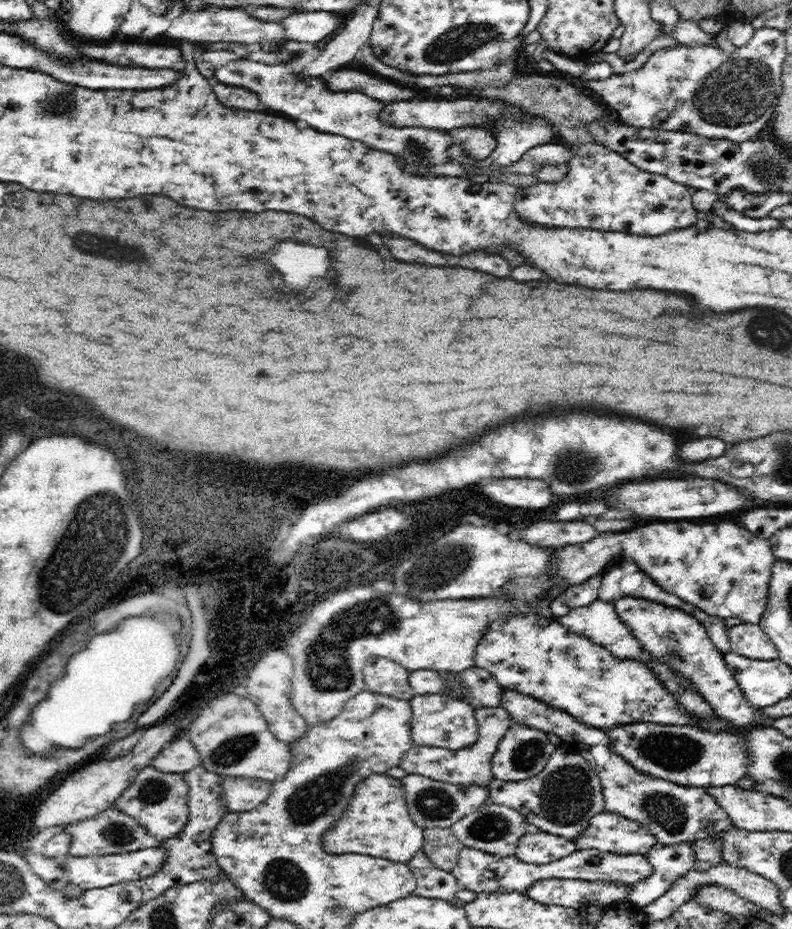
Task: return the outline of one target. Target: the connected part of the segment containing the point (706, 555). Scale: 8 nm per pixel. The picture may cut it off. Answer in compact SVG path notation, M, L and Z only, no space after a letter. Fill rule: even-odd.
M678 519L678 522L666 524L650 524L634 528L626 534L614 534L610 531L600 533L582 544L560 547L556 551L556 566L553 572L557 578L567 580L569 586L584 584L592 576L602 576L610 568L620 564L622 560L632 560L651 581L666 592L674 593L684 602L693 604L710 616L721 619L730 616L740 618L744 623L759 624L768 602L769 580L771 568L775 561L769 540L758 537L734 522L694 522L689 519Z

